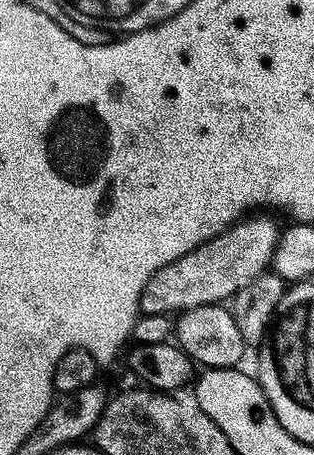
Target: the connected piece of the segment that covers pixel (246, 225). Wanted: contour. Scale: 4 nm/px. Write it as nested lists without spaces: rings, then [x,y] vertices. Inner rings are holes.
[[[256,214],[239,221],[224,235],[158,271],[142,295],[141,315],[174,318],[197,308],[212,308],[233,301],[236,293],[271,267],[282,230],[266,216],[269,215]]]

